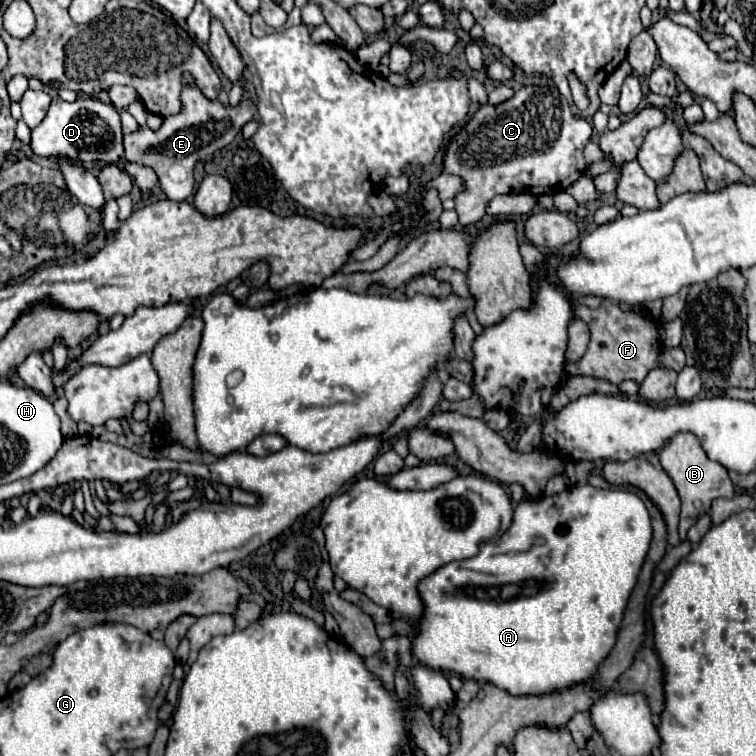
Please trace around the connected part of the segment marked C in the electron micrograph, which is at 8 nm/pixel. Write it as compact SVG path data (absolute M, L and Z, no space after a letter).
M523 85L511 99L491 105L483 103L475 115L451 137L443 155L443 173L451 173L463 179L463 191L455 195L455 211L463 227L477 223L485 215L487 203L499 193L531 193L551 195L565 191L575 179L579 179L587 167L583 149L591 139L591 125L571 113L565 97L559 97L553 85Z

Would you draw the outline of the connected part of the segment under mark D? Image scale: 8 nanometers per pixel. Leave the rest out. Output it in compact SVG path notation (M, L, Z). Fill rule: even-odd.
M55 95L45 113L45 119L31 131L31 149L35 155L47 159L53 159L55 155L67 155L85 167L97 161L115 163L123 157L119 113L113 105L91 97L84 96L69 103Z

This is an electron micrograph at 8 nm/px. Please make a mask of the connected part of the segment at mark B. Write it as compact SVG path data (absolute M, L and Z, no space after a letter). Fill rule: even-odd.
M679 433L675 435L675 439L667 441L667 445L661 449L659 453L659 461L661 467L665 469L665 473L673 479L673 485L677 487L677 493L681 497L681 521L679 521L679 535L685 537L687 529L705 513L709 513L711 509L711 501L715 497L733 497L735 489L733 483L727 475L727 469L717 463L711 461L705 451L699 445L699 439L691 433Z

